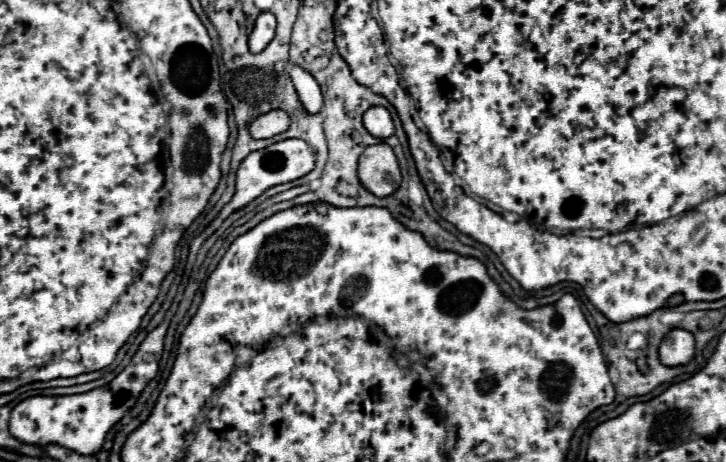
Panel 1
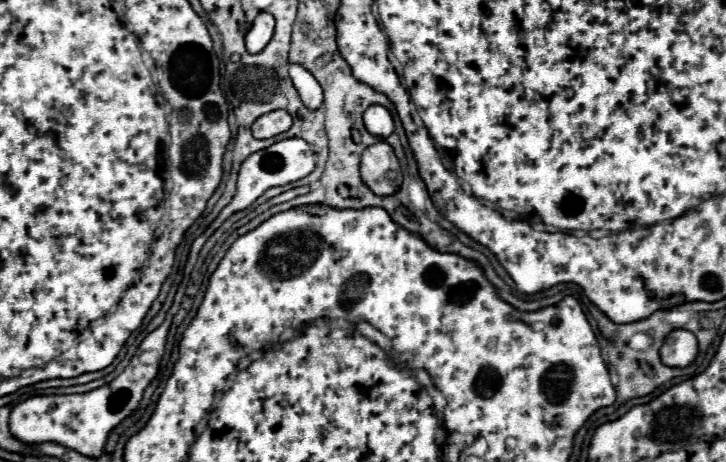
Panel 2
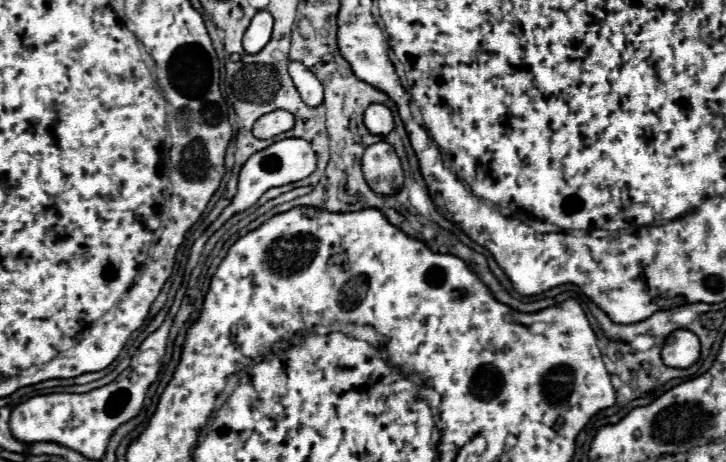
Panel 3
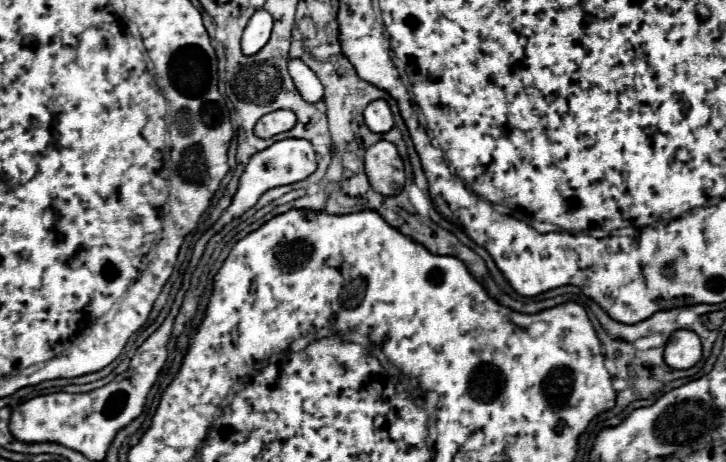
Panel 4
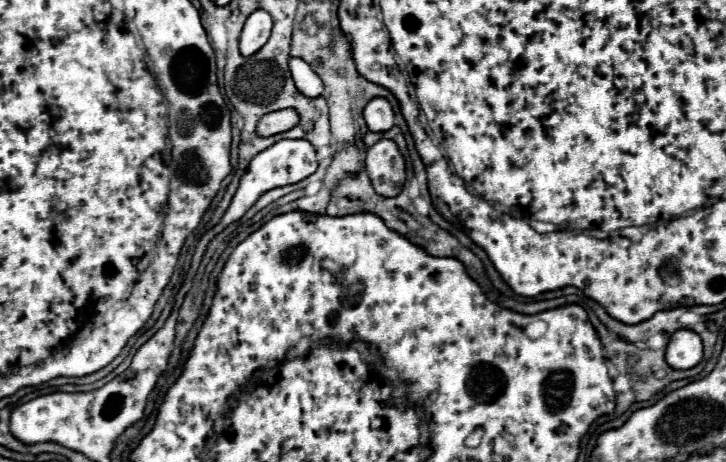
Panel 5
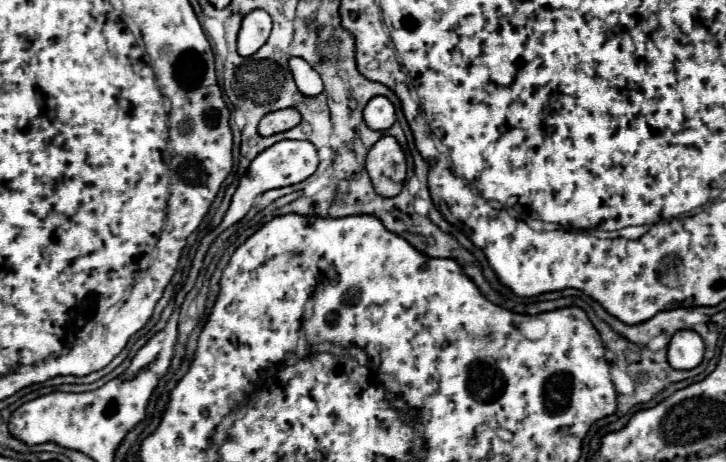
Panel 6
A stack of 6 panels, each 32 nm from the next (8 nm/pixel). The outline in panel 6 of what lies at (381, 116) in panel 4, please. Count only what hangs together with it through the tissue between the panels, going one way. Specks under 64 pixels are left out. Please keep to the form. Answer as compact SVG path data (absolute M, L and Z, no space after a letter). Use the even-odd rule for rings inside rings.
M376 96L364 108L364 120L372 130L388 130L394 124L394 106L388 98Z

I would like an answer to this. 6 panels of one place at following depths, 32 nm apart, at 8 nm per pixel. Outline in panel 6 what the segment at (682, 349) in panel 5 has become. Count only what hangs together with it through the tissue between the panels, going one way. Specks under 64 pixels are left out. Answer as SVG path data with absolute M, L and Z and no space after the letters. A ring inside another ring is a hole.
M680 330L668 344L668 364L676 370L692 370L704 358L704 346L700 334L694 330Z

